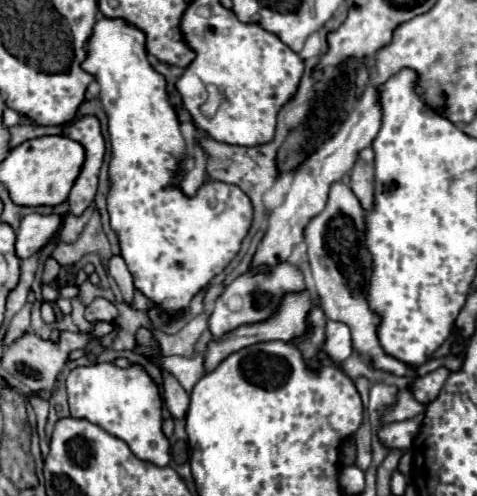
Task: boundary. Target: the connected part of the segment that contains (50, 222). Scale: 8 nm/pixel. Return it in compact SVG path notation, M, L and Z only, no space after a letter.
M40 213L26 215L16 235L16 255L20 259L26 259L38 253L60 229L60 223L62 223L60 215L40 215Z

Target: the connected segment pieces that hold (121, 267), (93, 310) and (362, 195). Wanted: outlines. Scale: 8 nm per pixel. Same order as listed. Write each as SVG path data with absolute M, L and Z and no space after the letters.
M112 257L110 265L108 265L108 273L116 279L116 283L120 287L120 293L124 297L124 303L132 305L132 301L134 301L134 285L132 285L132 275L130 275L124 259L122 257Z
M102 297L94 299L86 307L86 313L84 313L84 319L90 321L90 323L94 323L94 321L114 321L116 317L118 317L118 309L110 301L106 301Z
M368 147L360 151L356 165L350 171L350 189L360 199L366 213L374 207L374 151Z

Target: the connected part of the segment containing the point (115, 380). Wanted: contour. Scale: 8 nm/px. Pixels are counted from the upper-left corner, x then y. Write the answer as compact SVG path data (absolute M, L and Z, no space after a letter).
M114 363L76 367L70 371L66 385L72 417L88 419L106 433L126 441L132 453L142 461L150 461L158 467L168 465L170 443L162 433L162 399L158 387L140 365L128 369L116 367Z

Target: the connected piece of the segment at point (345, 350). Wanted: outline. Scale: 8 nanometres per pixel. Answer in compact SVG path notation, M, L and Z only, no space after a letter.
M326 321L326 343L324 351L330 355L330 359L342 363L352 355L352 339L350 329L344 323L338 321Z

